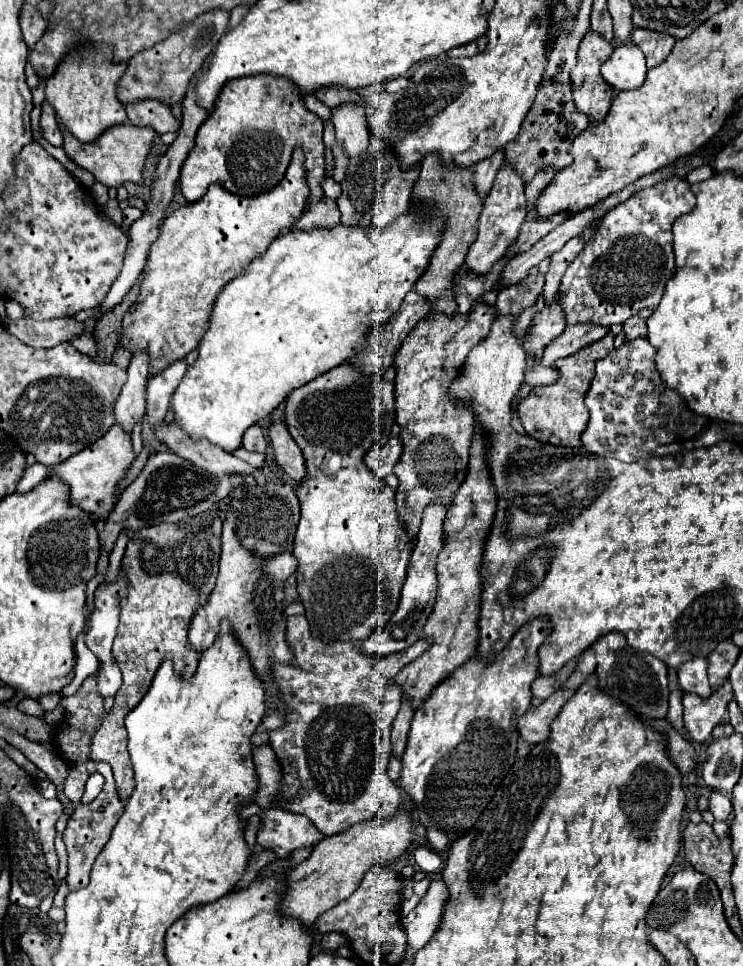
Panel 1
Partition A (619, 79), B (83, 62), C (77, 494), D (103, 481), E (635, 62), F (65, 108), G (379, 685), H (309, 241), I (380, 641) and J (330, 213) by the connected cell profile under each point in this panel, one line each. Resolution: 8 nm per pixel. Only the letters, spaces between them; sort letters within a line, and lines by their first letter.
A E
B F
C D
G
H
I
J

